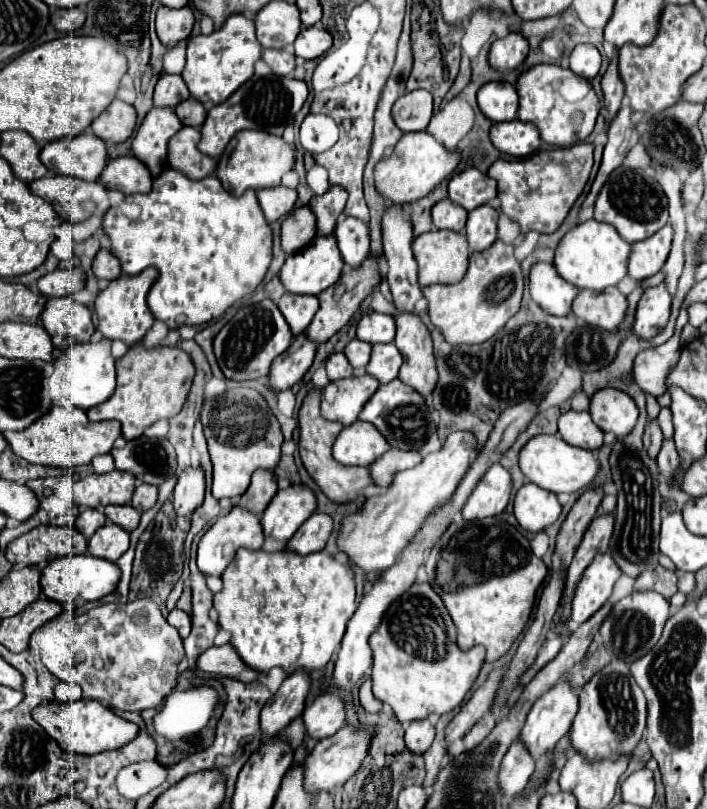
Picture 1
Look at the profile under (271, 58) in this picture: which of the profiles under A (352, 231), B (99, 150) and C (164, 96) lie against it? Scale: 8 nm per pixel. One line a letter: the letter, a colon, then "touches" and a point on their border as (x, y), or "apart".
A: apart
B: apart
C: apart

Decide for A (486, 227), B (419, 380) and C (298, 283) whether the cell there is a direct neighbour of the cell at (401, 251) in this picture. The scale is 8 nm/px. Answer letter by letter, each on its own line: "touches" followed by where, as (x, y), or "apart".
A: apart
B: touches (406, 311)
C: apart

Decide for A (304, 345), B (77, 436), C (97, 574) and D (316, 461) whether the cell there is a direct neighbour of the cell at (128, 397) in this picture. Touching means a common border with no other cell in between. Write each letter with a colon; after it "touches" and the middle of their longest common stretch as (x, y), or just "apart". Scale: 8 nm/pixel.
A: apart
B: touches (108, 419)
C: apart
D: apart

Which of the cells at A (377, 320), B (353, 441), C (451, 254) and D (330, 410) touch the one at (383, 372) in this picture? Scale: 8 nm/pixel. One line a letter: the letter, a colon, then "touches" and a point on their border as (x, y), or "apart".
A: touches (383, 343)
B: apart
C: apart
D: touches (372, 376)

